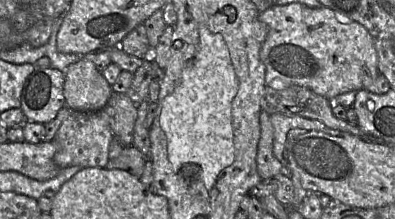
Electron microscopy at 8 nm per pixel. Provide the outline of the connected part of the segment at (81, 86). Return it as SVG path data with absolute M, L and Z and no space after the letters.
M81 57L64 73L64 97L70 110L100 111L108 105L112 94L112 86L89 60Z

